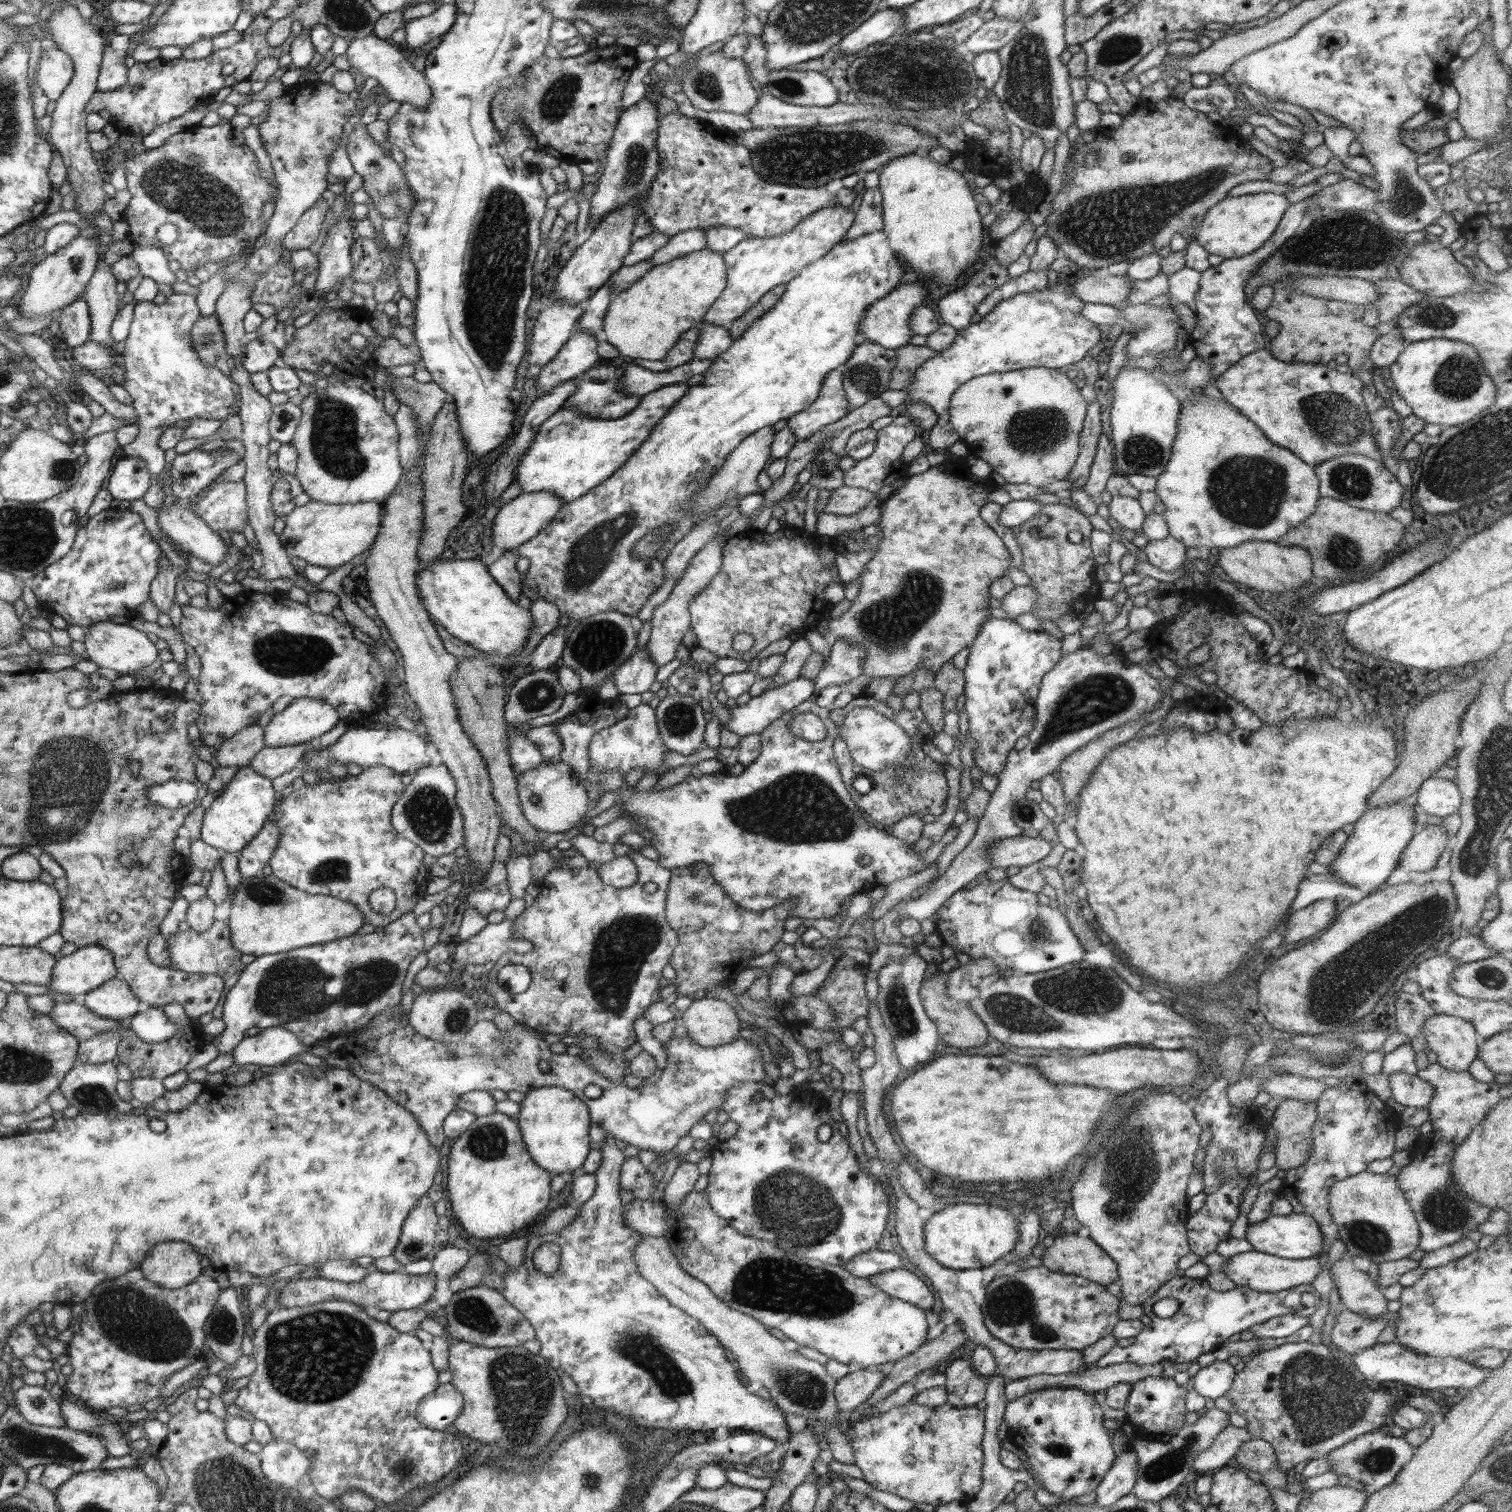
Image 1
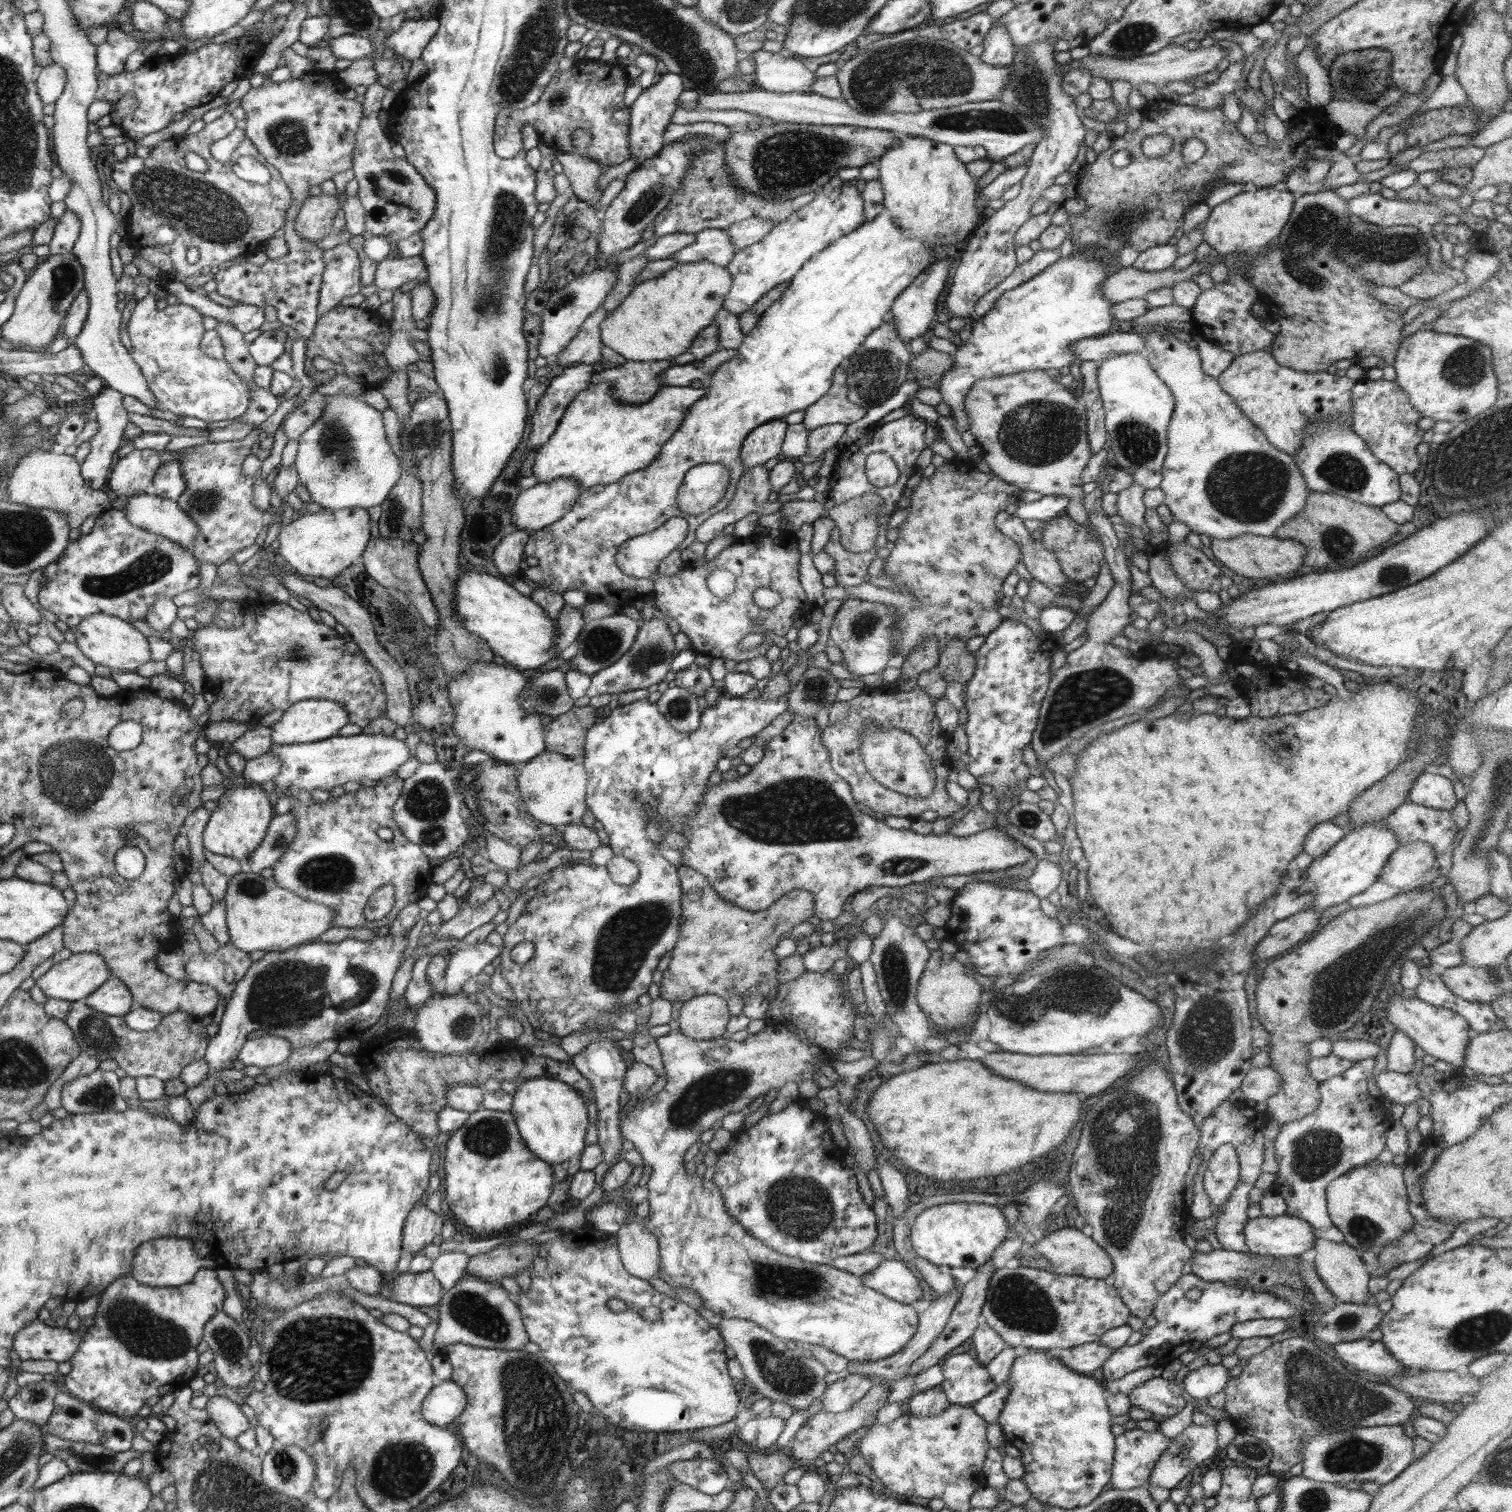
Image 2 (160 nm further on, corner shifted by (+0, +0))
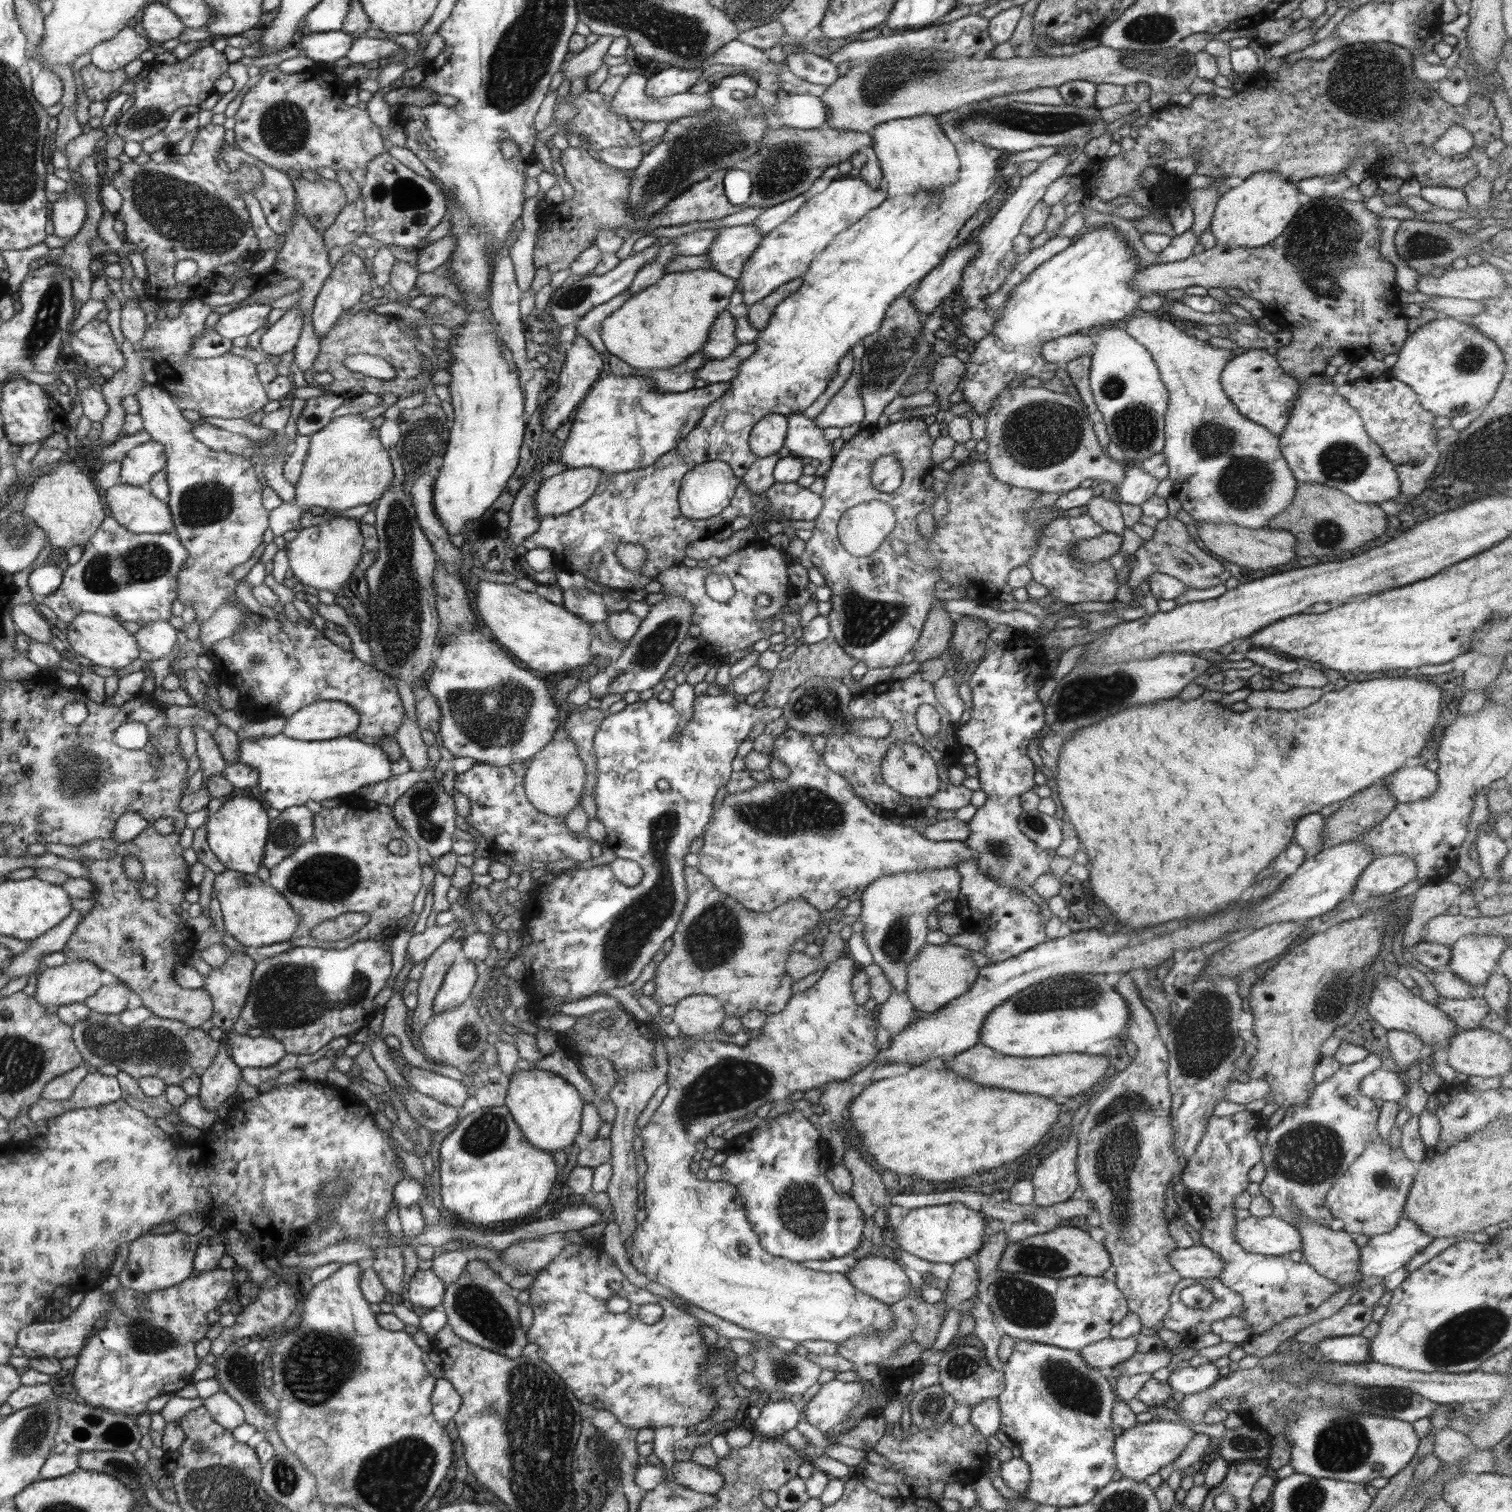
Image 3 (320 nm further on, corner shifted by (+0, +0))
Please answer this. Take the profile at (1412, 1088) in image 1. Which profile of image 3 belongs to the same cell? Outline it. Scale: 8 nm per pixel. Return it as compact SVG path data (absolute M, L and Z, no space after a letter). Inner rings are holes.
M1378 1069L1361 1080L1361 1092L1372 1101L1398 1102L1408 1092L1406 1081L1399 1073Z

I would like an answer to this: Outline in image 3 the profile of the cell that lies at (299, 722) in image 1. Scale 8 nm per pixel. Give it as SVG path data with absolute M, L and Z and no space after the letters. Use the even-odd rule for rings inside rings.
M318 701L287 717L282 733L293 739L332 740L357 732L361 714L352 705L340 701Z

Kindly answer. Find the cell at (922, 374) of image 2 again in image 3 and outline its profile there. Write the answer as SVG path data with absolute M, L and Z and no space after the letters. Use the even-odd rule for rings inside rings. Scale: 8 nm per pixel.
M956 355L939 358L932 369L931 389L937 394L939 410L944 410L949 415L952 403L950 395L959 388L965 375L965 363Z

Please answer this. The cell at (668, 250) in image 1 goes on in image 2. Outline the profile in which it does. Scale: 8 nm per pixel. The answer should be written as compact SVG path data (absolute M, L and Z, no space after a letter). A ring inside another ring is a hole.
M706 229L696 232L696 240L679 250L673 259L680 263L694 263L707 260L716 266L727 267L737 253L727 229Z

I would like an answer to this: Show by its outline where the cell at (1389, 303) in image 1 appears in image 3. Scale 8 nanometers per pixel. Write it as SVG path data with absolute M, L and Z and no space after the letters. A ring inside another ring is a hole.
M1486 261L1477 266L1446 271L1440 278L1419 274L1416 284L1418 292L1430 296L1475 301L1501 296L1505 286L1507 283L1499 268Z

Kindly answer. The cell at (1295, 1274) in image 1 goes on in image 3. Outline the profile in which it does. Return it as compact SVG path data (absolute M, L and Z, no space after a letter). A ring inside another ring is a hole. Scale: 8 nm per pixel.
M1204 1245L1189 1248L1178 1247L1168 1256L1169 1263L1180 1273L1182 1279L1203 1281L1216 1278L1224 1268L1222 1257Z

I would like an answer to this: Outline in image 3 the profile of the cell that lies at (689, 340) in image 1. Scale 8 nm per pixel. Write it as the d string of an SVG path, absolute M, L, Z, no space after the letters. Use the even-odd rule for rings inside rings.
M728 310L720 313L709 333L709 340L700 350L709 360L726 358L741 343L735 335L736 323Z

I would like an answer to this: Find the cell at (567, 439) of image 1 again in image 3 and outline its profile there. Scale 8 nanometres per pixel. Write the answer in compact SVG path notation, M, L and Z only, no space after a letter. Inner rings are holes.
M610 374L603 379L596 381L595 384L592 385L592 388L587 396L583 398L584 401L582 401L582 405L580 406L580 408L578 408L575 419L571 419L572 429L570 429L568 439L562 447L562 453L558 458L558 462L564 463L563 465L567 466L566 470L572 470L574 468L598 468L602 470L603 475L620 474L632 470L642 470L642 468L648 468L648 466L654 465L654 462L658 461L659 458L663 456L663 454L670 453L671 450L674 450L676 446L679 445L679 442L682 441L688 433L691 433L694 429L696 429L705 416L705 410L707 410L713 404L713 402L719 400L720 397L724 397L729 388L731 388L730 383L708 383L708 385L702 388L694 387L693 389L687 391L664 392L654 388L652 379L639 377L638 375L620 376Z

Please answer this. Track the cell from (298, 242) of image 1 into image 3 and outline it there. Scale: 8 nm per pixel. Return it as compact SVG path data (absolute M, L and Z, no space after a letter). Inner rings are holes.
M300 177L294 182L295 194L300 202L300 210L318 232L332 226L339 212L347 205L347 192L342 190L342 187L342 184L338 181L324 177L313 182Z

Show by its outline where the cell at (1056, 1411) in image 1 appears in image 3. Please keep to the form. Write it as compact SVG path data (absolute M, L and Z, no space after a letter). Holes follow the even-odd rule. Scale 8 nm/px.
M1029 1340L1016 1341L1002 1371L1005 1389L997 1397L1001 1410L1000 1431L1022 1450L1021 1458L1030 1466L1030 1485L1025 1499L1057 1508L1090 1502L1112 1482L1117 1471L1111 1412L1118 1396L1113 1380L1104 1370L1090 1366L1080 1351Z

